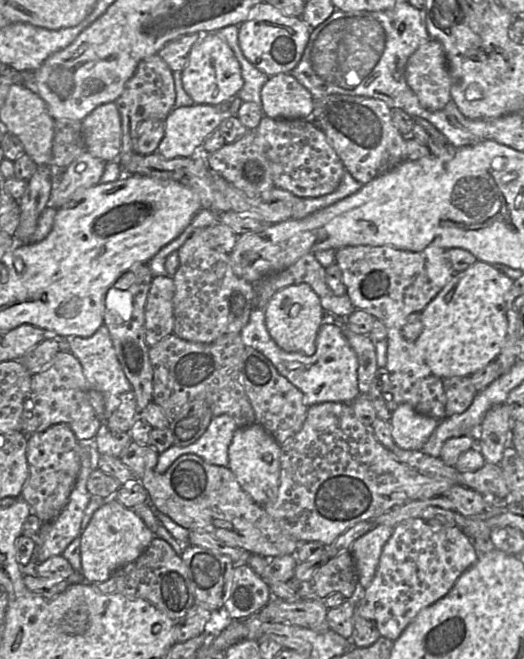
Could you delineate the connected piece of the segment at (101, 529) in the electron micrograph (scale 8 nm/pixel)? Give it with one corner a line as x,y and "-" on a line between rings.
111,497
97,509
88,526
80,534
81,574
87,583
100,583
124,565
137,559
155,537
143,520
126,508
117,499

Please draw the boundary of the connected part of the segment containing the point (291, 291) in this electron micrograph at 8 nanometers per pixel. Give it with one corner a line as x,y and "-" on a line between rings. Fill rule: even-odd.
301,283
279,290
269,300
264,311
267,330
282,350
306,356
316,352
316,337
327,313
322,308
319,296
308,284

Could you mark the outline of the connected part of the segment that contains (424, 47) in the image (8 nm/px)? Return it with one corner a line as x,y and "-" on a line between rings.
428,39
409,57
407,84
427,110
442,110
451,98
451,77
442,44

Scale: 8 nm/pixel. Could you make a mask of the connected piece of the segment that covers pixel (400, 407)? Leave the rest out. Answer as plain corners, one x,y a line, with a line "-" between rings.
398,404
390,419
393,439
402,449
421,450
439,421
418,413
409,404

